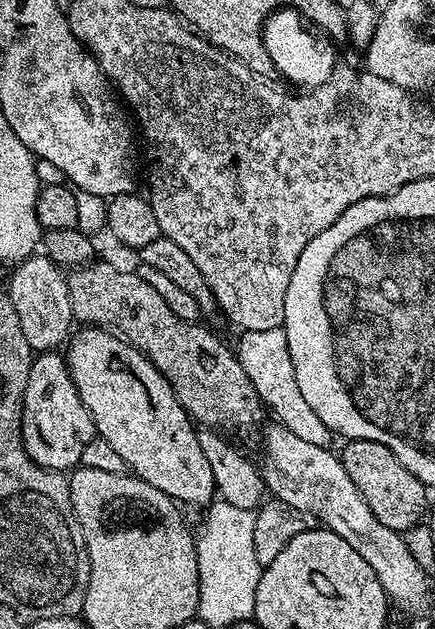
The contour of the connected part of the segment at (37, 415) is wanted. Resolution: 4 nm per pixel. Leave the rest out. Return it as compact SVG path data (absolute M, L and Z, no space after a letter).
M58 350L36 354L31 361L29 381L23 394L23 447L37 465L47 467L50 471L70 472L80 466L79 458L85 453L85 445L96 438L95 422L91 420L89 409L81 401L77 389L67 372L67 360Z

